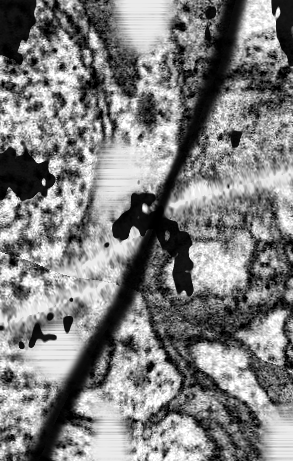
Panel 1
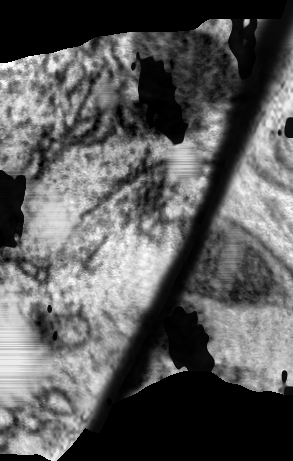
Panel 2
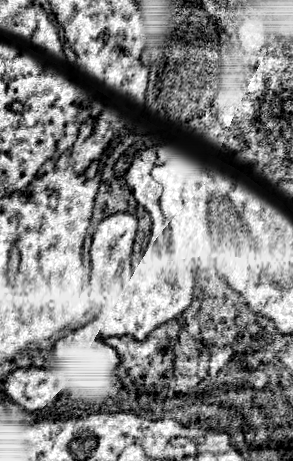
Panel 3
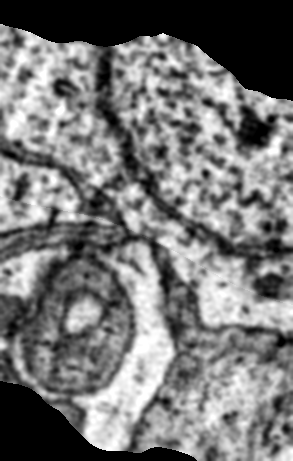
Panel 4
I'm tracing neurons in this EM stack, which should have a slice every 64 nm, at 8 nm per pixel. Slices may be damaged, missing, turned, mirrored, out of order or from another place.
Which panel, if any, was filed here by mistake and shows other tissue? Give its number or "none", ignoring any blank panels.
2

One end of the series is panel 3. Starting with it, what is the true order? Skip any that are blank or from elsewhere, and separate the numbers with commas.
3, 4, 1

